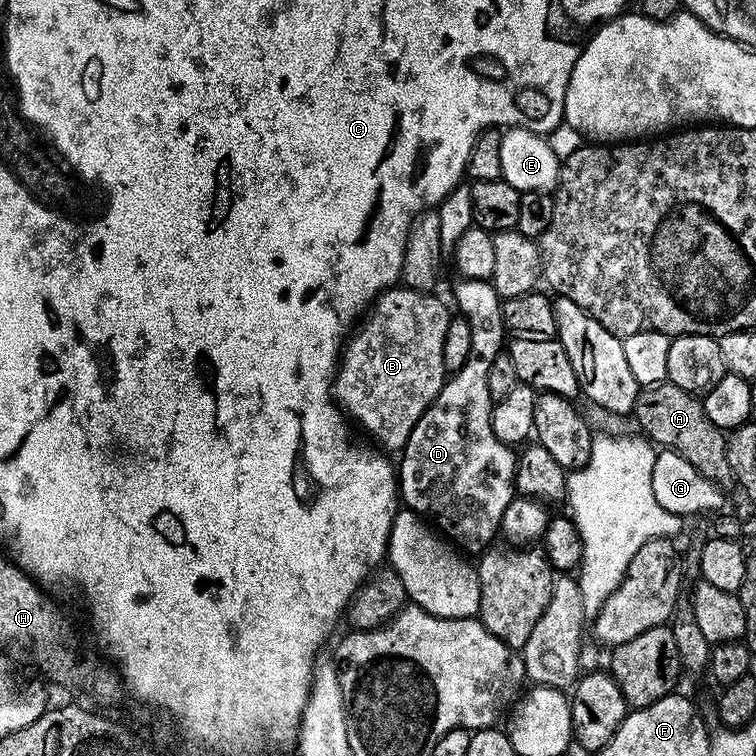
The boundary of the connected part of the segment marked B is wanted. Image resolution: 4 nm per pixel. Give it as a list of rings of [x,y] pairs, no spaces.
[[[393,286],[376,297],[370,308],[370,315],[359,321],[360,332],[353,331],[347,337],[336,369],[334,399],[353,421],[356,419],[377,440],[375,443],[381,449],[403,449],[406,438],[410,438],[410,430],[414,430],[418,418],[422,418],[424,411],[443,390],[446,373],[442,362],[442,342],[446,342],[446,326],[449,319],[450,308],[448,312],[447,306],[436,294]]]

